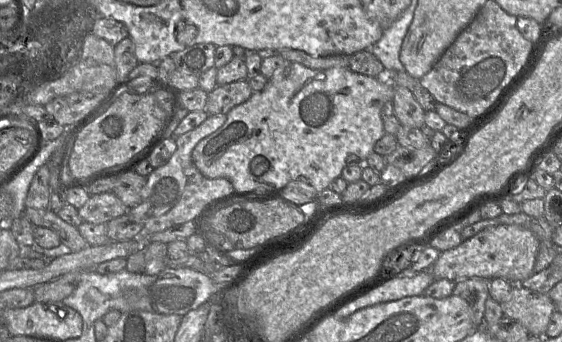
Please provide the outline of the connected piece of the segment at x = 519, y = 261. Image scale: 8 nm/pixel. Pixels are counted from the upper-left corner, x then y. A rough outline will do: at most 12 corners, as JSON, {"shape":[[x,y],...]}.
{"shape":[[519,225],[491,226],[441,252],[435,280],[535,273],[539,240]]}

